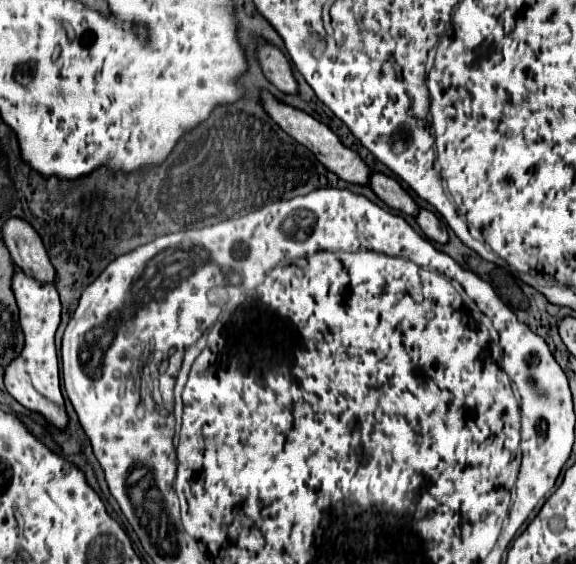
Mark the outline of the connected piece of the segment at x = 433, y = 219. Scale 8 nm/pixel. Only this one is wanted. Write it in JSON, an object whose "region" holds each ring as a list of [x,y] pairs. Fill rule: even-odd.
{"region":[[[419,207],[415,221],[429,239],[433,239],[437,243],[447,243],[447,225],[433,211]]]}

